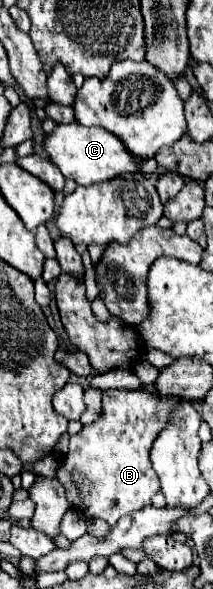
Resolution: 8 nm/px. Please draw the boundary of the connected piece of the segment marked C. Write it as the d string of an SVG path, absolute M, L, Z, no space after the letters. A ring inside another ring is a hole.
M59 124L53 132L47 134L43 142L43 150L49 154L51 162L61 170L65 178L75 180L77 184L99 184L105 180L113 180L125 172L141 172L153 174L157 172L157 162L153 158L145 158L141 168L135 164L135 158L125 150L123 142L101 128L87 128L81 124Z

